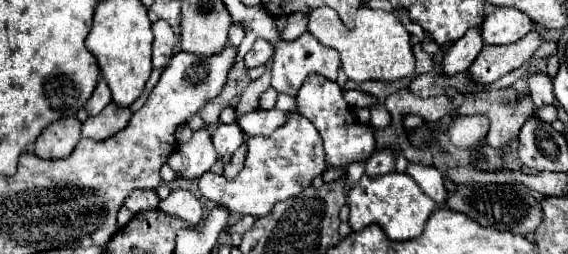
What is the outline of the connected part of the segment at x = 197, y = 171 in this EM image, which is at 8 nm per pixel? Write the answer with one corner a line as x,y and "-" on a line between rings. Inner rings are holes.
208,128
194,132
194,136
176,148
176,154
170,156
168,164
186,180
196,180
206,174
220,156
212,146

